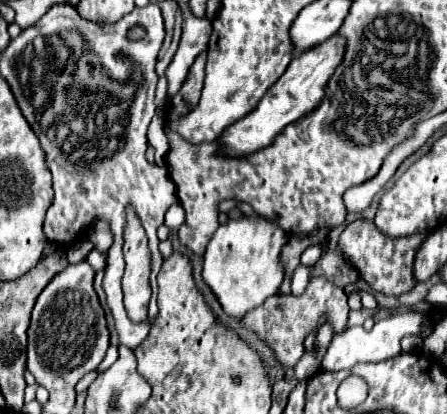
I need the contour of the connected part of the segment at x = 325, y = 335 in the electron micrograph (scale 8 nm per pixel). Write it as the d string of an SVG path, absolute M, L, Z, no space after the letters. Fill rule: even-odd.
M323 325L323 327L319 329L317 339L315 339L315 345L317 345L317 359L323 357L323 353L325 353L329 341L333 339L333 335L335 335L335 333L333 333L333 329L329 329L329 325Z

